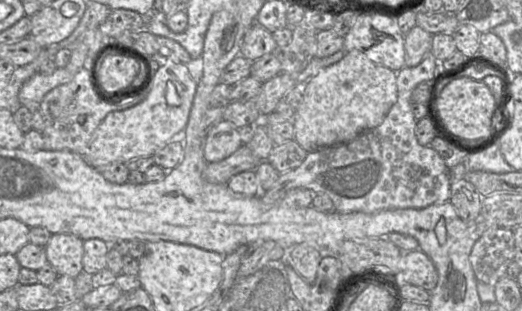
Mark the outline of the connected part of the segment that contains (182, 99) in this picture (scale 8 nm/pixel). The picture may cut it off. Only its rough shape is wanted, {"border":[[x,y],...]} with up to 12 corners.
{"border":[[158,68],[143,99],[109,113],[84,159],[96,169],[152,157],[185,129],[197,82]]}

